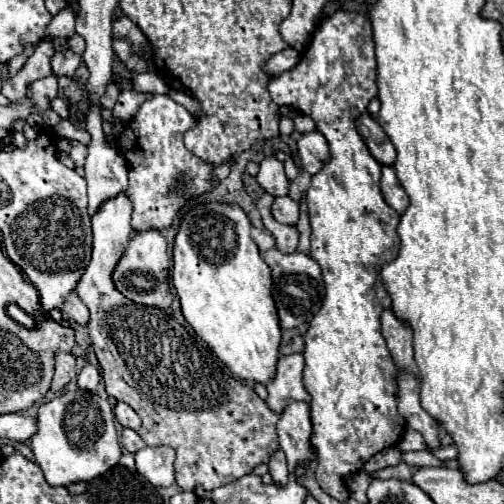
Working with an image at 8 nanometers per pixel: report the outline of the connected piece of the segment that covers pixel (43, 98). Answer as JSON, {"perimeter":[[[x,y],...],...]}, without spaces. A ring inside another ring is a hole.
{"perimeter":[[[48,75],[48,77],[44,77],[44,79],[38,79],[38,81],[34,81],[32,83],[32,91],[30,91],[30,97],[36,101],[36,105],[38,105],[38,113],[42,113],[44,109],[48,109],[50,107],[50,99],[54,99],[54,97],[58,97],[58,95],[54,95],[54,75]]]}

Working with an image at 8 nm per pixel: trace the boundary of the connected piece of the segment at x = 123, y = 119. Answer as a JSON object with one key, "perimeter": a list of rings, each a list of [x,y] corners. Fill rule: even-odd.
{"perimeter":[[[122,91],[120,93],[120,97],[118,97],[118,103],[116,103],[116,107],[112,109],[112,115],[114,115],[114,119],[118,121],[118,123],[128,123],[132,117],[134,117],[134,113],[140,109],[140,105],[146,101],[146,99],[150,99],[152,95],[150,93],[136,93],[136,99],[134,99],[134,91]]]}

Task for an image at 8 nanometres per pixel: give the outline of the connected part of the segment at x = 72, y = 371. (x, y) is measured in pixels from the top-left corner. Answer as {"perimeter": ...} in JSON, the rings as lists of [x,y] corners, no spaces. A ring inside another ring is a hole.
{"perimeter":[[[70,353],[56,355],[56,373],[52,379],[52,391],[62,391],[76,377],[76,359]]]}

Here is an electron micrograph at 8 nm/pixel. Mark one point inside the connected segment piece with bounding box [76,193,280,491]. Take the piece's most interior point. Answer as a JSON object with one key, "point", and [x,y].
{"point":[220,431]}

